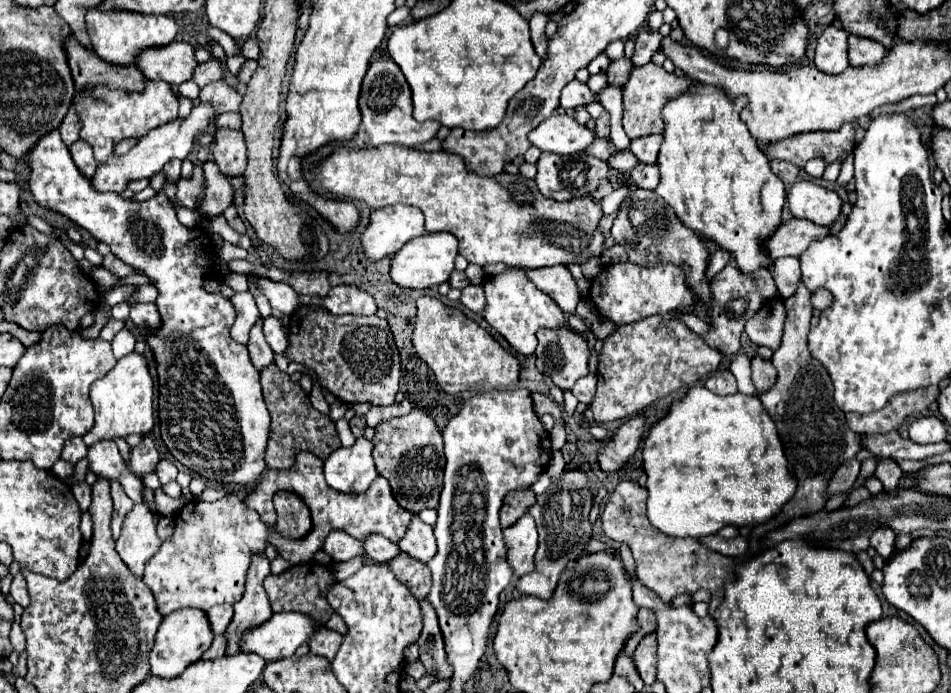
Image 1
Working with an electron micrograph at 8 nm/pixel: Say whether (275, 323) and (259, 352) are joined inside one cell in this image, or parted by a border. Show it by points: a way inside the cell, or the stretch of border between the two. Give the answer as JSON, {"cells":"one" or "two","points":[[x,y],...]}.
{"cells":"two","points":[[265,320],[263,323],[263,333],[266,342],[268,342],[269,344],[269,347],[272,348],[272,350],[275,353]]}

